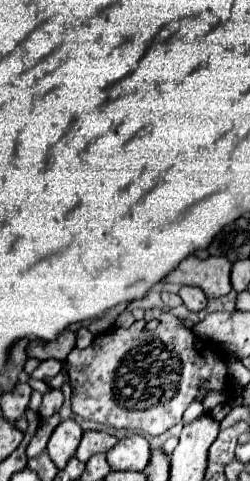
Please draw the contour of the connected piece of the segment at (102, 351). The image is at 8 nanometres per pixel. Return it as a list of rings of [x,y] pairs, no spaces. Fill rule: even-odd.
[[[147,309],[141,321],[135,321],[129,329],[115,329],[111,335],[97,335],[87,349],[73,349],[67,357],[69,365],[69,383],[73,389],[71,405],[75,415],[83,419],[97,421],[115,429],[143,431],[149,435],[161,435],[169,427],[181,421],[183,411],[193,401],[203,401],[209,391],[229,393],[231,377],[225,363],[223,351],[209,341],[195,337],[185,325],[183,319],[161,309]],[[159,319],[161,325],[155,331],[145,331],[147,321]]]

